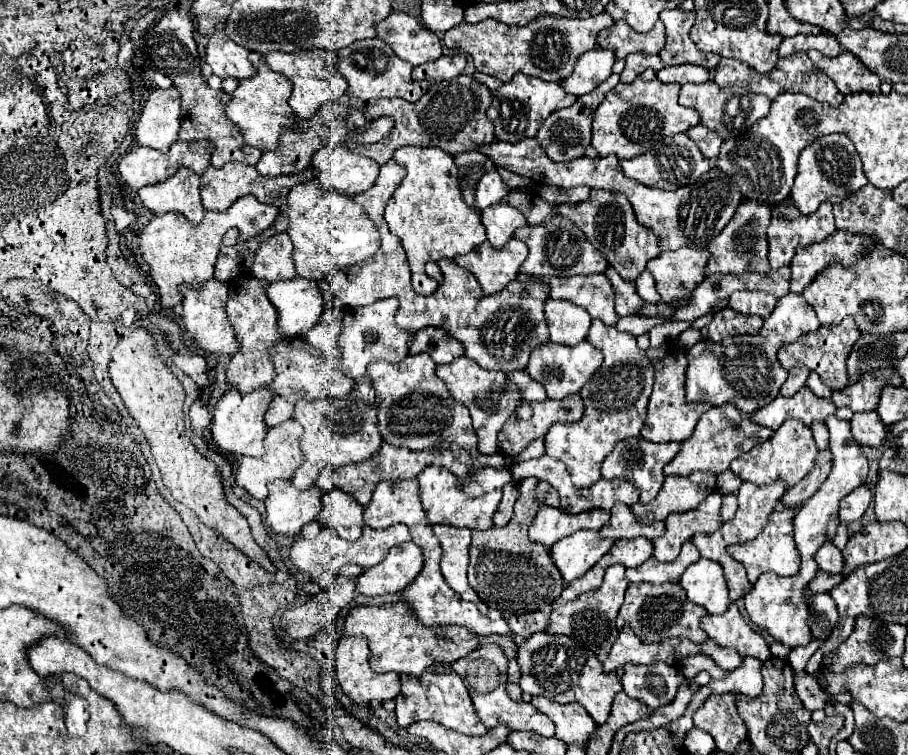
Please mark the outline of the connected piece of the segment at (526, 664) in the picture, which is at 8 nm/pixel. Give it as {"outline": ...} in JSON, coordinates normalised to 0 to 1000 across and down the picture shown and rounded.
{"outline":[[[588,840],[577,853],[570,856],[570,879],[575,885],[573,911],[584,919],[597,919],[617,932],[641,930],[645,943],[654,951],[656,959],[665,959],[676,922],[685,914],[683,898],[676,890],[665,890],[663,879],[652,864],[632,861],[632,848],[626,842],[612,840]]]}

